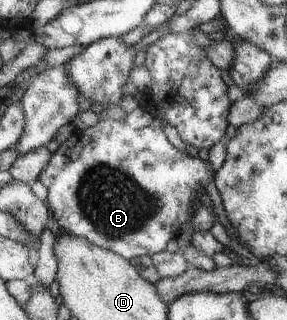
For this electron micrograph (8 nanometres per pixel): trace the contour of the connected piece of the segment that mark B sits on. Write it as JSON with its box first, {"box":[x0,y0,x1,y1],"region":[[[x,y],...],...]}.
{"box":[39,119,214,259],"region":[[[108,119],[85,130],[75,129],[51,154],[39,180],[48,189],[44,201],[60,228],[122,258],[133,259],[144,255],[150,257],[166,249],[166,244],[175,238],[182,224],[195,214],[189,211],[190,206],[199,199],[199,191],[205,191],[214,173],[209,161],[192,157],[172,145],[158,122],[135,129],[124,120]]]}

